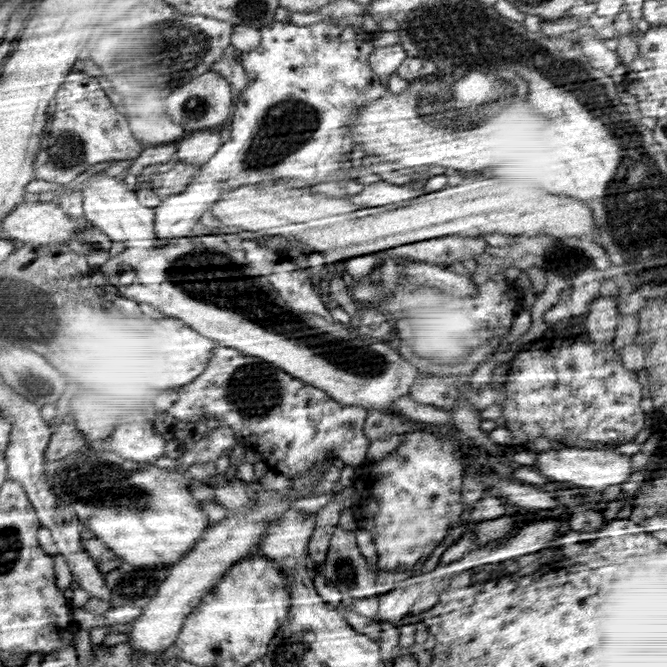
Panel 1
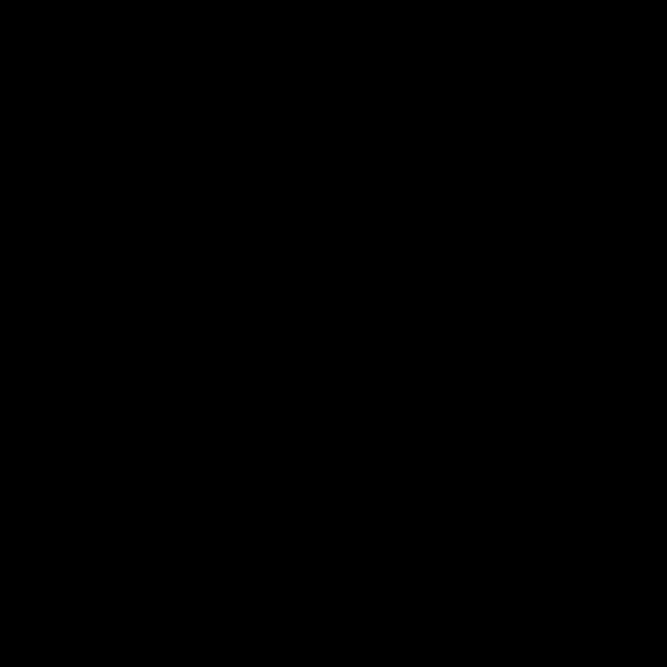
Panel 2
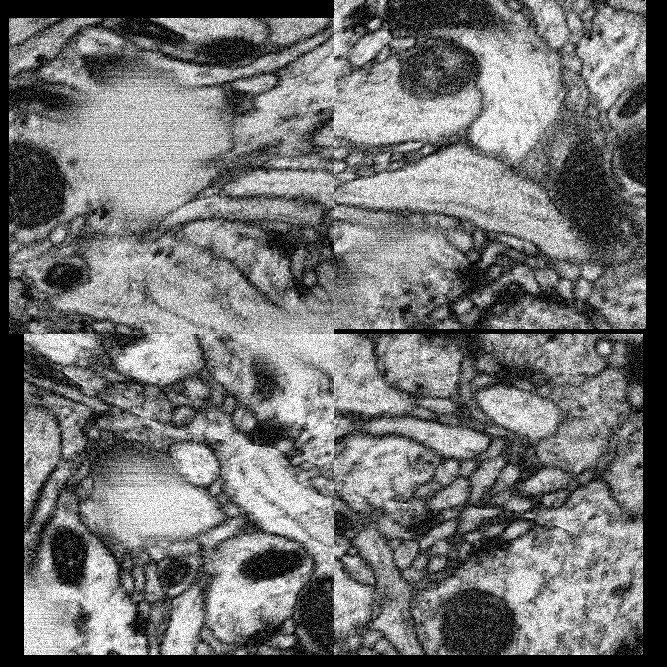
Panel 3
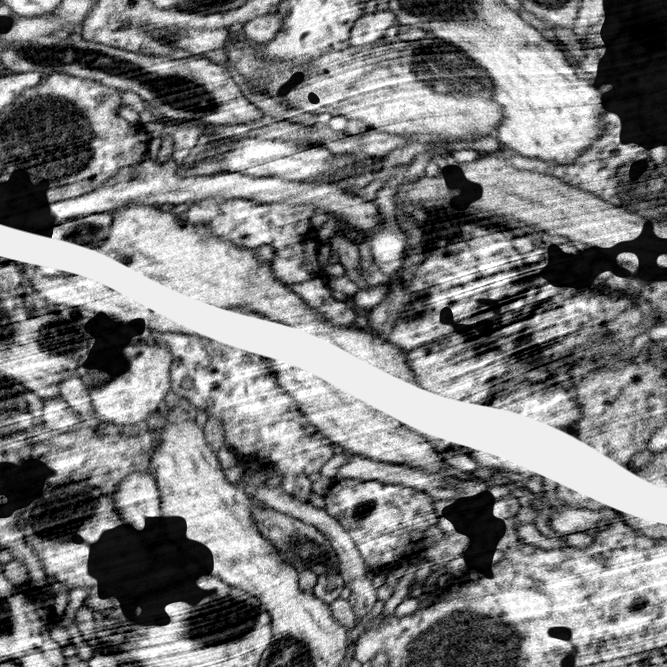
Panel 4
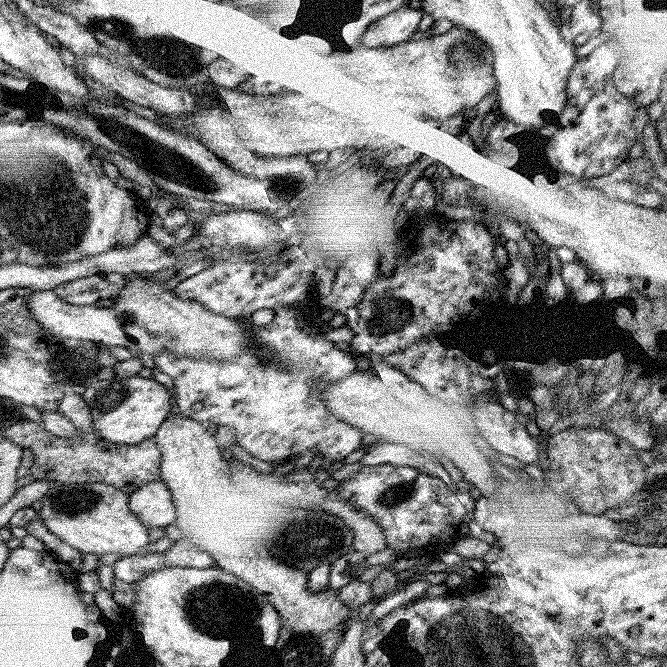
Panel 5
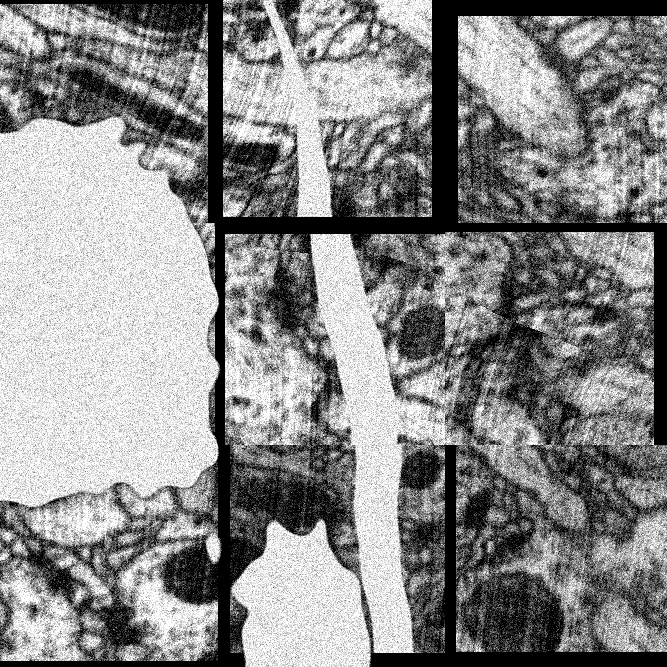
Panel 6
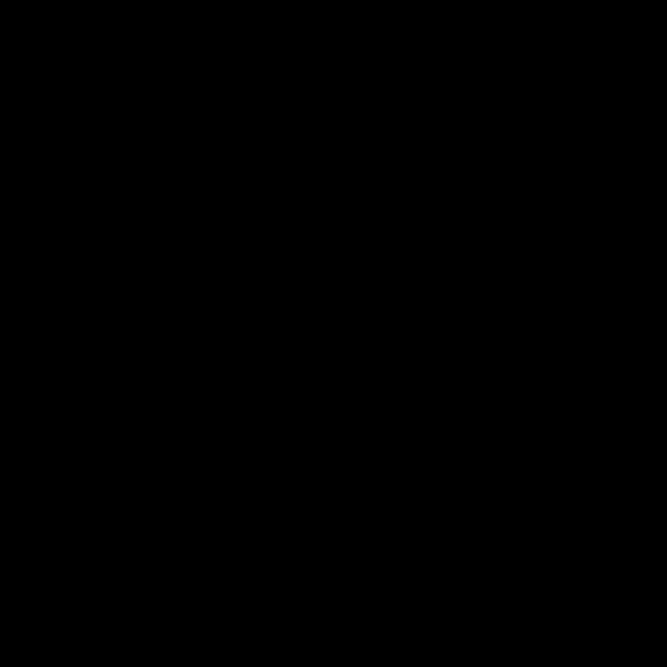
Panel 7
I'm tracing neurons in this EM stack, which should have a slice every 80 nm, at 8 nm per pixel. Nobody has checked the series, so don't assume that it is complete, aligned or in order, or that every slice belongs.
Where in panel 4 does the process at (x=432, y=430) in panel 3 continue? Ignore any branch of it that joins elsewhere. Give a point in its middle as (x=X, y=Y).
(x=460, y=490)

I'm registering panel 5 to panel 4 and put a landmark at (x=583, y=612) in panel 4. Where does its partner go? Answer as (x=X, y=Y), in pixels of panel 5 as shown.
(x=570, y=612)

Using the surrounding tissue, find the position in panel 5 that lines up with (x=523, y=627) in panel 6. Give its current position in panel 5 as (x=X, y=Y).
(x=492, y=664)

